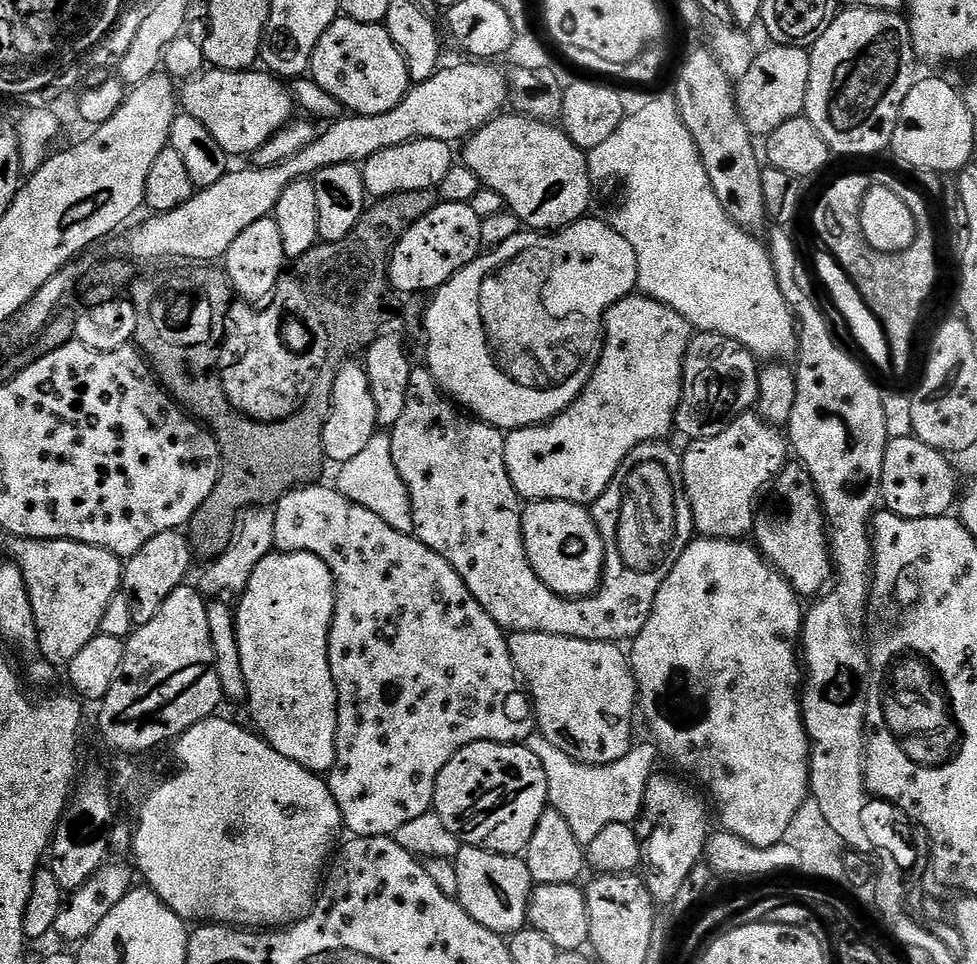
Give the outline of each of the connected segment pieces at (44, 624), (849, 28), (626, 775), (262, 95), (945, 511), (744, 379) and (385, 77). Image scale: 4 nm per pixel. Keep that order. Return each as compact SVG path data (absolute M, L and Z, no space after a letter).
M16 538L11 543L11 559L24 572L30 602L34 606L40 654L58 670L67 669L74 657L100 635L106 606L110 606L110 598L122 590L124 564L121 557L77 540Z
M845 7L837 11L808 57L810 86L806 90L804 115L822 134L829 149L840 156L887 153L902 102L906 102L906 94L910 94L918 79L918 61L907 19L900 12Z
M533 734L526 741L528 748L538 754L542 770L546 770L546 786L551 811L562 814L567 825L578 842L588 845L606 830L606 826L615 824L635 825L643 810L643 799L646 798L646 786L653 773L657 771L658 752L651 743L637 743L626 758L613 764L583 764L570 758L554 746L545 736Z
M209 67L199 76L183 81L178 92L183 115L198 118L198 122L210 130L218 146L232 158L251 157L263 144L270 142L270 138L277 136L294 116L292 96L287 87L275 75L256 71L235 72Z
M915 435L894 438L886 446L886 458L882 458L882 482L880 498L887 511L902 518L926 518L946 516L957 507L956 468L943 452L926 446Z
M700 332L693 335L688 353L684 356L684 392L680 395L680 405L676 411L677 433L688 436L689 441L714 438L714 434L722 434L730 422L734 422L743 412L755 405L760 393L760 368L757 357L746 350L736 340L719 336L716 332Z
M337 18L326 34L318 38L318 46L314 46L312 55L310 79L318 82L326 94L334 94L349 113L358 116L386 114L386 110L394 110L410 87L406 62L398 46L394 46L387 28L383 24L343 18Z

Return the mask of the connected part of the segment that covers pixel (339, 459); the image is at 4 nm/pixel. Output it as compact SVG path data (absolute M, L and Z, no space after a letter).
M344 362L335 369L334 379L332 381L332 397L330 399L330 407L332 409L326 412L328 421L324 427L324 454L329 461L334 462L333 465L339 466L350 462L350 458L361 452L370 442L370 438L374 438L378 434L378 425L376 422L376 407L374 406L374 394L370 394L370 382L368 375L364 369L363 363Z

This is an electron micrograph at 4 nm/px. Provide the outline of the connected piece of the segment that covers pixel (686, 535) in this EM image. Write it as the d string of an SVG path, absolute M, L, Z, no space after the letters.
M413 367L410 386L406 390L406 410L390 430L394 464L402 482L406 482L412 502L415 537L434 550L466 582L470 594L494 618L505 633L541 632L579 640L631 642L646 626L654 610L654 598L662 590L662 582L674 570L678 558L694 539L692 507L684 489L682 456L664 440L639 444L622 462L610 486L598 497L591 509L598 530L604 539L604 579L591 596L573 598L559 596L534 574L528 561L522 530L522 501L510 482L506 470L505 433L501 429L469 418L440 391L427 367Z

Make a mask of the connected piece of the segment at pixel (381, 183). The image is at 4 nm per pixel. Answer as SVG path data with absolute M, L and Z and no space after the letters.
M411 140L402 146L390 146L390 150L382 150L374 154L362 165L365 193L372 198L383 198L399 192L426 192L439 189L440 183L446 178L454 163L452 148L453 145L447 140Z

